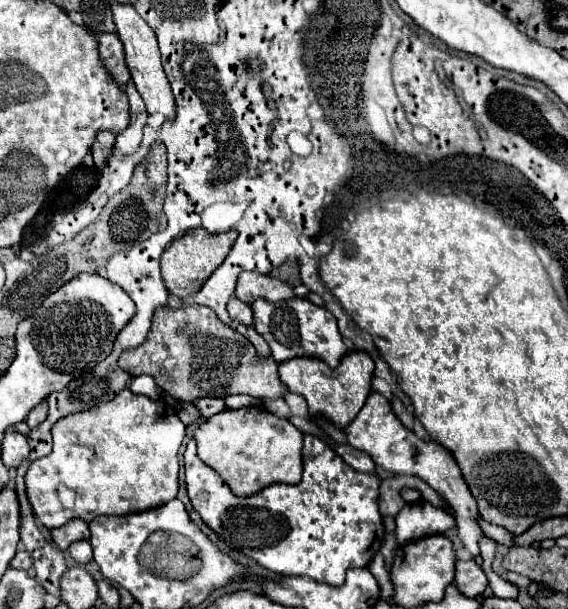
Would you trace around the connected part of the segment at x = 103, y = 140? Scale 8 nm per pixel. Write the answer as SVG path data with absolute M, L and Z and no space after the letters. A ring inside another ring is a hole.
M98 131L94 143L92 143L92 155L94 155L94 161L98 167L104 165L106 161L106 155L110 155L114 147L114 133L110 131Z

